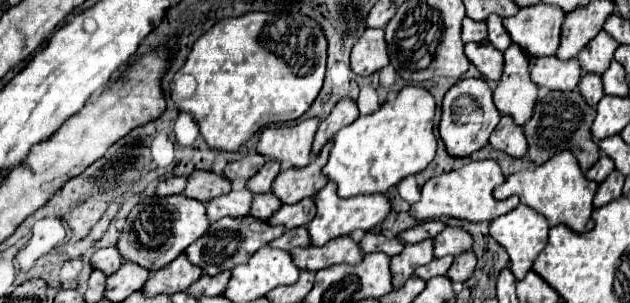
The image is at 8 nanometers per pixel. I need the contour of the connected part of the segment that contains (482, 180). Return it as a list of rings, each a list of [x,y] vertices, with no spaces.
[[[481,160],[481,162],[471,162],[465,164],[459,170],[445,172],[441,176],[429,178],[421,190],[421,200],[415,202],[409,210],[409,214],[417,220],[435,220],[441,216],[453,216],[453,218],[463,218],[463,220],[495,220],[501,214],[507,214],[519,204],[519,196],[511,196],[507,200],[495,200],[493,198],[493,188],[503,184],[505,176],[501,172],[501,166],[495,160]]]

